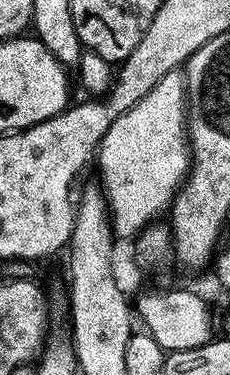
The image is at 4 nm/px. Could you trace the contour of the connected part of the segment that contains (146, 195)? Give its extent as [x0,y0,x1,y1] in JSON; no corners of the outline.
[97,72,191,240]

